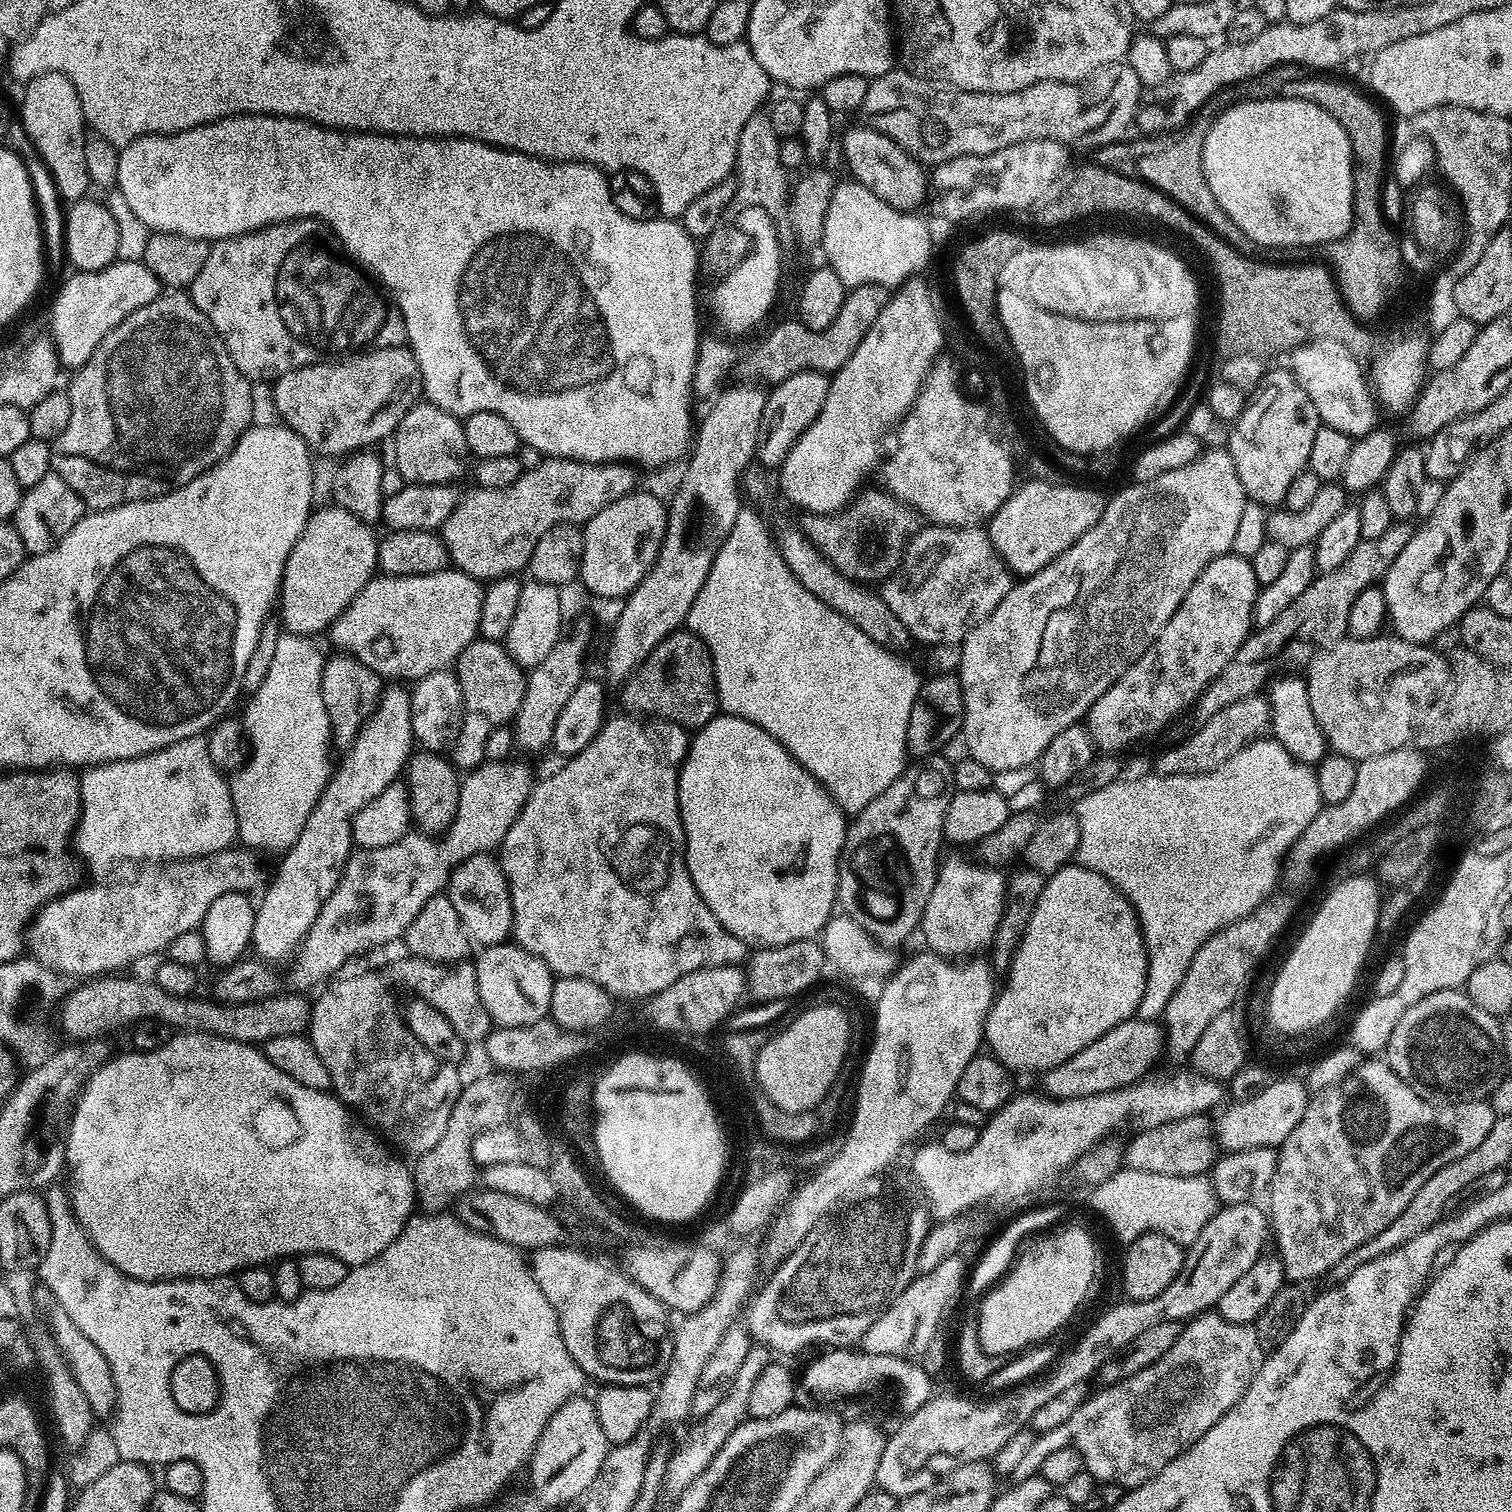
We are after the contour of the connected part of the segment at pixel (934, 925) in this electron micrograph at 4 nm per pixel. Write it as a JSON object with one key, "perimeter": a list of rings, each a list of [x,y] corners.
{"perimeter":[[[945,855],[936,870],[936,885],[920,919],[919,935],[924,935],[927,951],[949,958],[972,958],[989,947],[1002,918],[1008,890],[1005,873],[975,859]]]}

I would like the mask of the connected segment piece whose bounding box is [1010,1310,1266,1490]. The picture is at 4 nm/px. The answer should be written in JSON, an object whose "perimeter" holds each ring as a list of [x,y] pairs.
{"perimeter":[[[1215,1310],[1204,1312],[1184,1324],[1182,1334],[1170,1350],[1154,1366],[1146,1366],[1138,1374],[1126,1378],[1121,1384],[1109,1384],[1101,1387],[1097,1396],[1089,1395],[1062,1426],[1046,1430],[1034,1438],[1030,1450],[1018,1462],[1011,1474],[1011,1483],[1026,1482],[1026,1478],[1038,1476],[1042,1462],[1049,1454],[1063,1448],[1073,1448],[1082,1454],[1085,1469],[1098,1482],[1114,1482],[1126,1490],[1136,1488],[1142,1482],[1154,1478],[1178,1454],[1182,1454],[1191,1444],[1198,1442],[1222,1414],[1226,1414],[1242,1399],[1250,1382],[1264,1364],[1266,1349],[1258,1342],[1255,1327],[1250,1324],[1226,1322]]]}

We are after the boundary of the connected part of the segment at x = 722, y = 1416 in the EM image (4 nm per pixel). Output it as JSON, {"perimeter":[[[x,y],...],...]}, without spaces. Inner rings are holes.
{"perimeter":[[[754,1344],[745,1361],[742,1362],[741,1369],[735,1374],[731,1383],[730,1390],[727,1391],[725,1398],[714,1406],[714,1410],[702,1419],[695,1421],[696,1424],[691,1428],[685,1444],[680,1445],[677,1450],[673,1449],[668,1457],[666,1478],[664,1479],[663,1491],[669,1497],[675,1498],[685,1492],[691,1482],[697,1478],[706,1466],[713,1460],[714,1454],[721,1449],[723,1442],[729,1438],[730,1434],[743,1424],[748,1416],[748,1408],[750,1402],[751,1387],[754,1386],[755,1379],[768,1364],[772,1362],[772,1352],[764,1345]]]}

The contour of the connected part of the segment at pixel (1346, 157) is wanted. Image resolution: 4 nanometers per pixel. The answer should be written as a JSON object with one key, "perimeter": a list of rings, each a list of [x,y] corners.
{"perimeter":[[[1241,99],[1207,125],[1202,166],[1206,182],[1210,182],[1210,194],[1214,194],[1218,206],[1234,218],[1234,226],[1238,226],[1238,230],[1261,249],[1326,246],[1345,236],[1352,228],[1354,170],[1350,138],[1346,130],[1342,130],[1338,118],[1326,114],[1326,110],[1313,100],[1275,99]]]}

